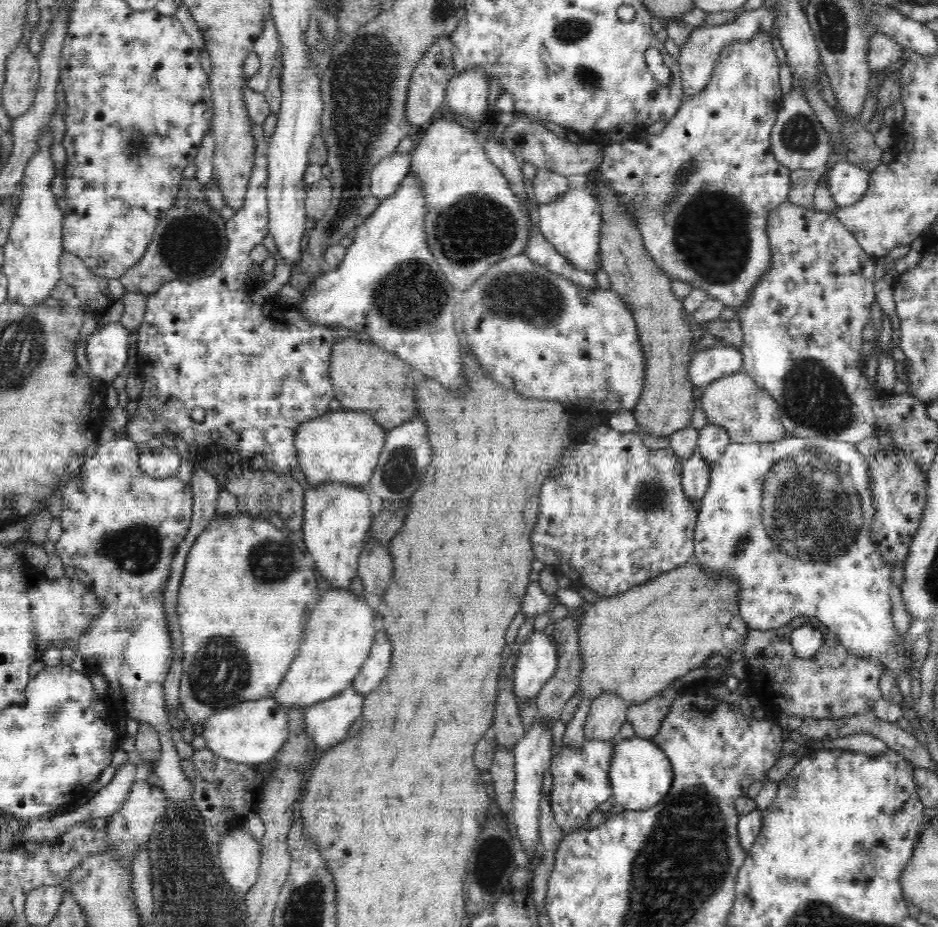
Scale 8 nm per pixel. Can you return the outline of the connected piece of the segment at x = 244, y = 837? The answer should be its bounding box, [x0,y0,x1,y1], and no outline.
[220,828,262,896]

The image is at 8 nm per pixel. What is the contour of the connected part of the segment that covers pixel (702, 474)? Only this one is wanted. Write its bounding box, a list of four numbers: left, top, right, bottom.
[682,448,711,509]

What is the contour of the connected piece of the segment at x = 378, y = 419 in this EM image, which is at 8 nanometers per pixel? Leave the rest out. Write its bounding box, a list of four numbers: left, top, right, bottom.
[329,336,422,432]

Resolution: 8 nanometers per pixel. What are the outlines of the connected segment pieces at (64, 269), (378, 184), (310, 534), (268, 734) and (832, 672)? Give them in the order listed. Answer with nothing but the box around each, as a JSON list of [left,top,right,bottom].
[[59,252,114,314],[371,152,411,199],[302,483,373,590],[201,697,288,765],[742,616,884,719]]

